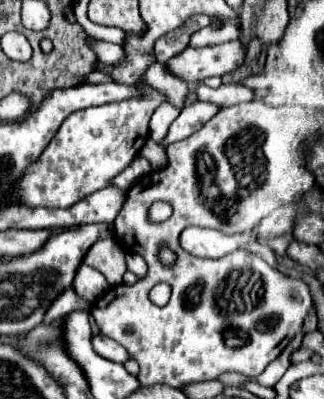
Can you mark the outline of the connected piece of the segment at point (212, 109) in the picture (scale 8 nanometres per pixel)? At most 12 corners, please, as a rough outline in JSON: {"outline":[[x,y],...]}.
{"outline":[[197,101],[183,107],[161,145],[193,135],[217,111],[213,103]]}

